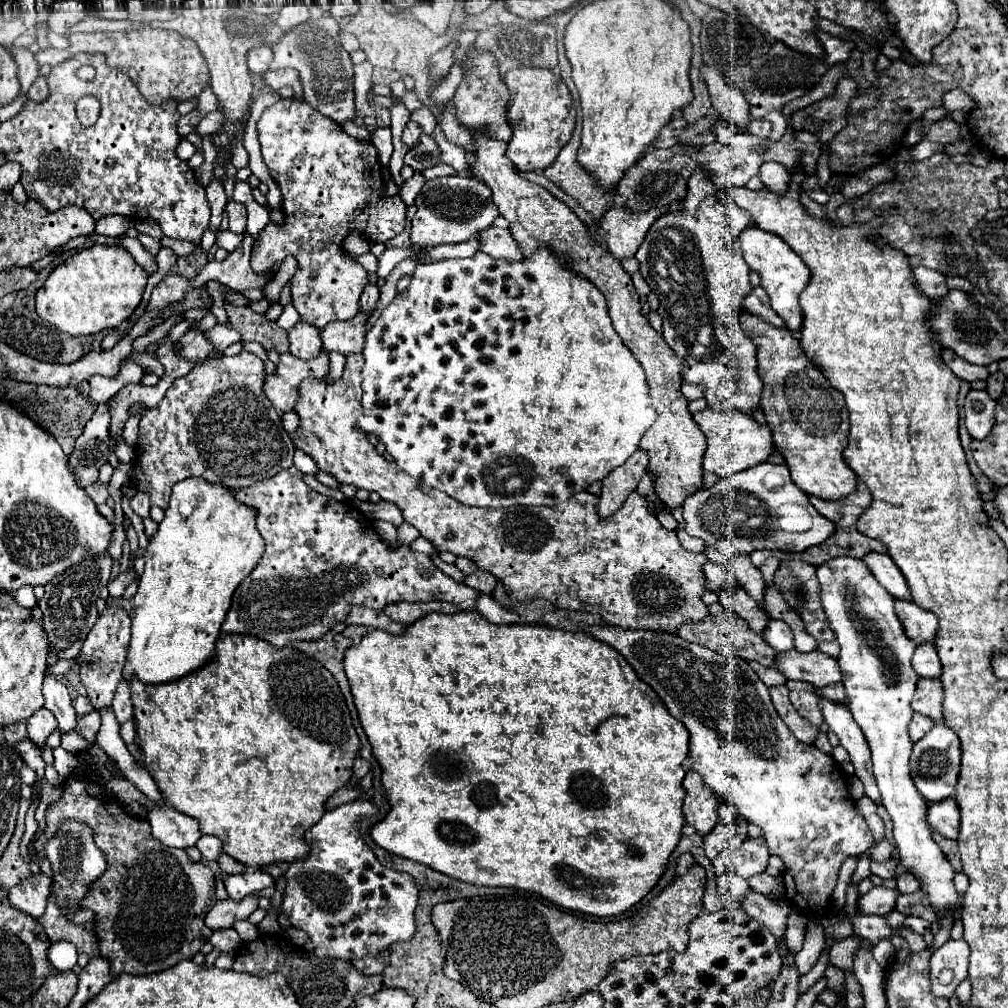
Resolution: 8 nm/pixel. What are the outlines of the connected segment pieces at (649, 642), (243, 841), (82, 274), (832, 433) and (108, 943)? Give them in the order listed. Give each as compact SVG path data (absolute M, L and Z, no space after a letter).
M592 627L592 635L622 653L638 677L662 697L670 715L686 725L690 731L690 767L702 775L704 783L716 795L736 807L748 823L762 829L770 855L778 855L784 861L788 901L798 909L826 907L844 859L864 853L874 843L868 823L862 819L848 793L848 783L838 763L814 745L804 745L794 739L786 723L776 717L778 713L770 701L768 687L746 661L736 657L726 659L704 645L688 643L674 633Z
M222 633L216 643L216 657L202 669L170 683L162 685L146 685L138 679L130 683L132 691L132 705L134 705L134 719L136 719L136 733L138 733L138 745L144 753L144 767L154 777L160 793L164 795L166 803L172 805L176 811L198 819L200 831L206 835L216 835L222 841L222 851L236 859L238 863L246 867L262 867L262 865L274 865L274 863L292 863L298 859L306 859L310 853L308 843L304 843L304 833L326 813L326 801L328 797L344 787L352 777L352 765L356 759L356 749L360 751L360 737L356 735L356 729L352 725L350 711L346 707L344 695L340 693L340 687L336 679L326 671L316 659L310 655L294 649L284 647L276 649L270 643L250 637L250 635L226 635Z
M92 245L56 267L36 293L36 311L42 319L70 335L94 335L118 327L140 305L148 275L118 245Z
M744 311L740 315L742 329L746 335L754 341L758 351L758 375L764 383L762 395L760 395L760 407L764 411L766 423L772 429L774 445L782 453L786 467L790 469L792 481L808 495L838 501L846 495L850 495L856 487L856 473L844 463L844 447L848 445L848 409L842 399L842 395L830 387L830 381L822 375L822 371L804 355L800 341L794 333L786 329L776 329L774 325L766 323L764 319L750 315Z
M68 777L62 799L46 811L48 829L36 841L40 871L48 877L52 875L42 845L58 831L60 823L64 819L88 823L94 829L96 845L108 857L108 871L92 883L82 907L96 913L92 929L100 939L100 955L112 965L112 975L150 975L192 959L212 935L212 929L204 923L206 913L216 903L212 871L204 863L190 861L184 849L168 849L156 841L150 833L150 823L134 819L120 803L88 797L86 787L88 779Z

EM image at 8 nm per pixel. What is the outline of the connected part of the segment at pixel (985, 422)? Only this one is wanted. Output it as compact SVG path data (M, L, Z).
M970 389L964 401L964 417L966 429L974 439L984 439L990 433L994 425L994 409L996 401L992 401L986 391Z

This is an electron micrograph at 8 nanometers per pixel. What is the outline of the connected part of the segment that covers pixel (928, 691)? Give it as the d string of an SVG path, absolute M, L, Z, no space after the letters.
M920 679L912 701L912 709L920 715L928 715L934 721L942 721L942 699L944 689L940 679Z

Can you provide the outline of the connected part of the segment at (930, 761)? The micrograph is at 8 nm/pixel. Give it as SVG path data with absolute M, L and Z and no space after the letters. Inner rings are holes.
M936 723L930 733L924 735L918 743L914 743L912 757L910 757L910 775L914 779L916 789L922 793L926 801L942 801L948 797L954 797L954 787L958 783L958 771L960 771L960 739L950 727L944 723ZM922 757L922 765L920 765Z

